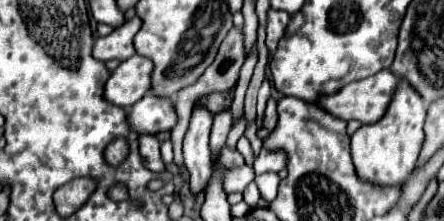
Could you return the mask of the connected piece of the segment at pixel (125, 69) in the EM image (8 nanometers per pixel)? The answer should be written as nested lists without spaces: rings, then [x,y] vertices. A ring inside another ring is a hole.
[[[136,54],[136,56],[132,56],[132,58],[124,60],[124,62],[112,72],[112,76],[108,78],[106,88],[104,88],[104,96],[106,96],[112,104],[116,104],[116,106],[126,106],[126,108],[134,106],[146,92],[152,90],[152,82],[150,82],[152,70],[154,70],[154,64],[152,64],[150,58],[146,58],[146,56],[138,56],[138,54]]]

